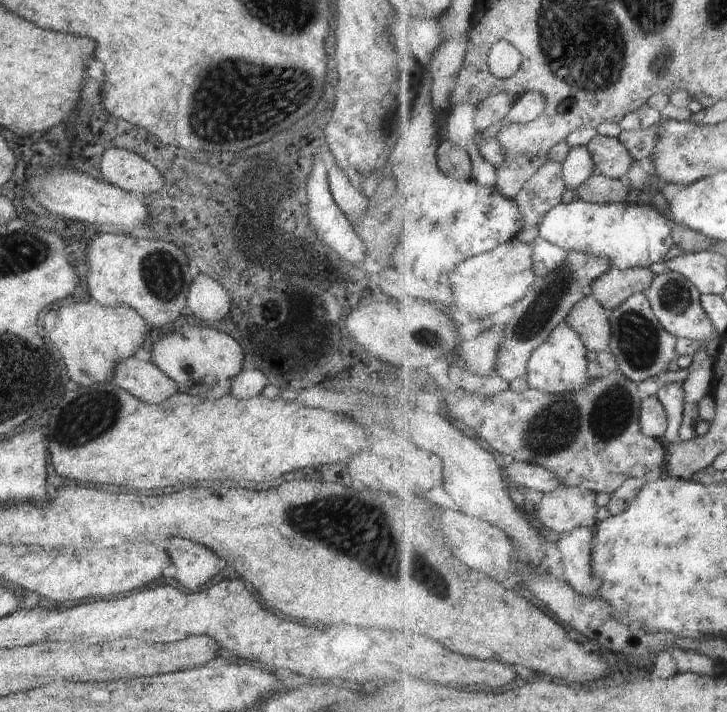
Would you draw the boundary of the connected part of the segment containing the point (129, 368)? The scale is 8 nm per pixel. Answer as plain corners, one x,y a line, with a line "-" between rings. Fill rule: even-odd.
135,356
114,366
112,383
146,404
160,404
178,392
178,386
160,368

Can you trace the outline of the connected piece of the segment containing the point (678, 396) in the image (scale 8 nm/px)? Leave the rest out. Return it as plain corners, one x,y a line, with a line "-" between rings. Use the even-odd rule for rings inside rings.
672,382
658,390
657,395
666,406
666,412
670,416
669,427
664,438
670,443
680,440
680,428
683,428
683,420
686,410
686,388
685,382

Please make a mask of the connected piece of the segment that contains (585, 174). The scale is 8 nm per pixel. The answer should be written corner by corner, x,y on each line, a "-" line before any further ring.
572,147
568,158
564,162
564,181
570,196
576,196
575,193
590,176
599,171
594,156
590,152
590,148

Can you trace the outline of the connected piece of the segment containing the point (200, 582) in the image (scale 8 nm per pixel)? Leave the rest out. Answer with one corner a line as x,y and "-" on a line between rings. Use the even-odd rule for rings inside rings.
170,538
164,544
174,568
176,578
190,590
204,586
218,572
218,558
200,544
182,538

